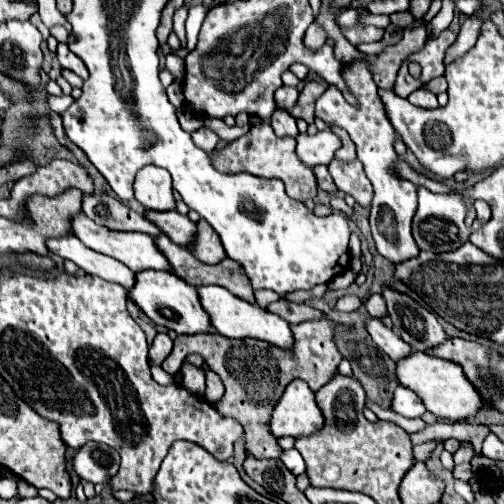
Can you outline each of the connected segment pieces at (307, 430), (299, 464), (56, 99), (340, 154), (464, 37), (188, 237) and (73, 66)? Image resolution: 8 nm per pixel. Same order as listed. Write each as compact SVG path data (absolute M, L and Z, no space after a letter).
M302 380L290 382L272 412L272 434L298 438L318 432L322 424L324 416L314 400L314 392Z
M296 448L286 450L286 452L284 452L284 456L282 456L280 460L286 464L286 468L288 468L288 470L296 472L296 476L300 476L302 472L306 472L306 462L304 462L302 454L300 454Z
M48 96L48 102L50 102L50 108L58 114L62 114L66 108L70 108L76 100L72 96Z
M332 128L332 132L342 140L342 148L336 152L336 160L340 162L354 162L356 160L356 148L350 136L342 128Z
M470 16L470 18L462 24L462 28L460 28L460 32L458 32L456 42L454 42L454 44L448 48L448 52L446 52L444 66L446 66L446 64L452 64L452 62L454 62L454 60L458 60L460 56L464 56L464 54L466 54L466 52L476 44L480 24L482 24L482 20L478 20L476 16Z
M146 210L146 216L176 244L180 246L186 246L194 240L194 234L196 234L196 224L188 218L188 216L182 216L178 214L176 210L170 210L170 212L150 212Z
M58 44L58 48L56 48L56 56L58 56L62 68L68 68L68 70L76 72L82 80L88 80L88 68L82 64L82 60L80 60L74 52L70 52L68 44Z

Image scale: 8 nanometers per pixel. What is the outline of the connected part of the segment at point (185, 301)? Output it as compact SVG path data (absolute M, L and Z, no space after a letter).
M158 270L138 272L136 286L128 294L154 324L166 326L176 334L200 334L212 330L208 312L204 312L196 288L186 284L182 278L176 278L172 272L158 272Z

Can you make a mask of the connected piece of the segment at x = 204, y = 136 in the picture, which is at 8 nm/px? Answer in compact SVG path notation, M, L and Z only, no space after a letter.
M198 128L198 130L194 130L194 132L192 132L192 140L194 140L194 144L196 144L198 148L202 148L204 152L212 152L214 146L218 144L218 136L216 136L212 130L208 130L208 128Z

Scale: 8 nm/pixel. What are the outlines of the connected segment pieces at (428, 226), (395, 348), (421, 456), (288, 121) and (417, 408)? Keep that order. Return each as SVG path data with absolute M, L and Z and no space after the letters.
M420 186L418 188L418 210L412 220L412 236L418 244L420 250L430 250L430 252L452 252L460 248L464 242L468 242L470 234L482 228L490 220L490 206L484 200L472 202L476 210L476 218L472 224L466 224L466 214L468 214L468 202L462 196L462 192L448 192L448 194L434 194L428 188Z
M368 318L366 320L368 324L368 332L372 336L372 340L378 344L378 348L382 348L382 352L386 352L394 362L406 358L412 354L412 348L398 336L394 334L390 328L386 328L380 320L374 320L374 318Z
M431 440L426 443L415 445L413 447L413 454L417 460L425 462L436 448L438 443L443 443L444 440Z
M276 110L270 118L270 124L278 136L294 136L294 138L298 136L296 118L290 116L290 112L286 112L286 110Z
M398 386L394 390L392 410L406 418L420 418L426 412L426 406L422 404L422 398L416 392L410 392L410 388Z

